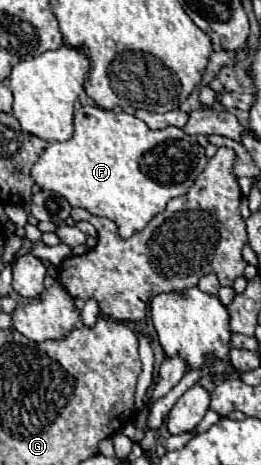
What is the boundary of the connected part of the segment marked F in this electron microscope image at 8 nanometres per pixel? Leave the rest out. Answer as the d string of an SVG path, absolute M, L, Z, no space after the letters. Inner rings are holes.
M98 106L78 108L78 120L74 126L76 130L70 140L48 144L48 148L32 166L32 178L40 190L50 190L64 196L70 206L78 206L94 216L114 220L120 228L122 238L130 238L134 232L142 230L152 216L160 214L166 208L170 198L182 196L206 166L204 148L196 142L194 136L188 136L176 126L150 130L140 118L132 114L102 110Z

